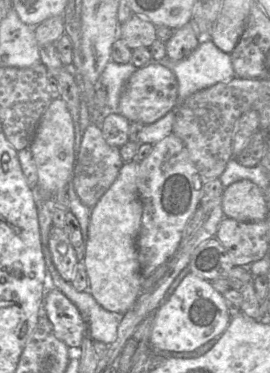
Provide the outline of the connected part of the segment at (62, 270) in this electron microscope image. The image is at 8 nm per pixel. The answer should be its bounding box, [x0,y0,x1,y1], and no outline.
[48,226,78,283]

